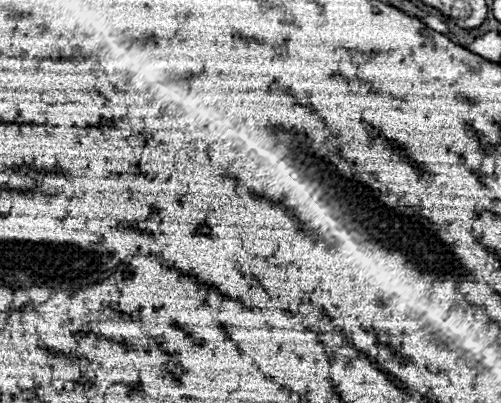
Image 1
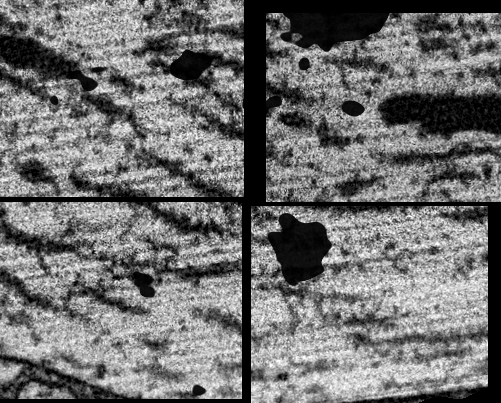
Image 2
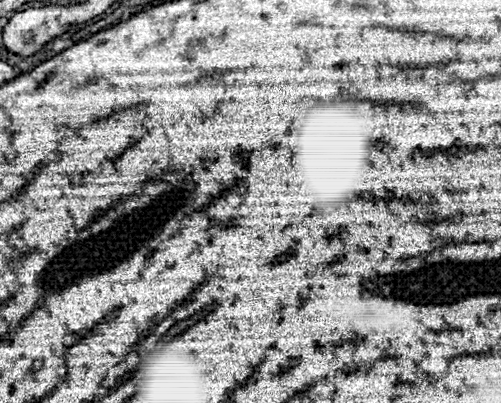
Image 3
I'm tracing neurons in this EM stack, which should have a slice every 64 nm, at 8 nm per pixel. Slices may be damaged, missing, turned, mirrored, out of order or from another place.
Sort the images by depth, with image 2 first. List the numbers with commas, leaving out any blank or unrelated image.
2, 3, 1

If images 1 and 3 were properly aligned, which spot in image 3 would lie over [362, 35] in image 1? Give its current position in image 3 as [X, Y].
[126, 63]

